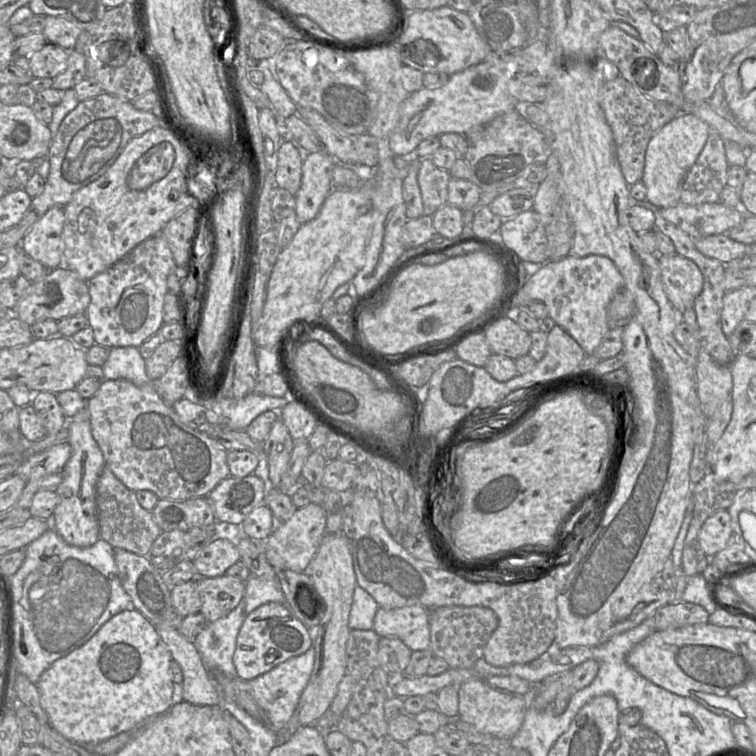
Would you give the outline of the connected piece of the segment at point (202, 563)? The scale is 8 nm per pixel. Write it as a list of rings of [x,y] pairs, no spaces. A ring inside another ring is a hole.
[[[215,537],[193,561],[198,577],[218,577],[240,560],[235,543],[227,537]]]

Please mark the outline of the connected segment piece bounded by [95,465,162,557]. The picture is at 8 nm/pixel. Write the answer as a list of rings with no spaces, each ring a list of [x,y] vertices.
[[[106,465],[102,468],[96,484],[95,500],[100,538],[114,549],[123,549],[147,557],[152,544],[162,531],[152,512],[139,504],[135,492],[128,489]]]

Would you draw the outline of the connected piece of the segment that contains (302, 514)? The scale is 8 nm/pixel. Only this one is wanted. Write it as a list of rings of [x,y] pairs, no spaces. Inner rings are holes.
[[[310,503],[297,508],[287,521],[277,522],[276,528],[266,541],[267,545],[283,559],[287,568],[294,572],[304,572],[317,553],[325,534],[326,511],[322,505]]]

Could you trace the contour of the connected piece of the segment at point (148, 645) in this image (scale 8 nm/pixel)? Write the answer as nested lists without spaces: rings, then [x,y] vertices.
[[[137,609],[124,610],[111,619],[109,619],[102,627],[82,646],[76,648],[64,657],[57,659],[49,668],[47,668],[38,683],[36,684],[40,694],[40,703],[49,717],[49,724],[52,728],[66,739],[78,744],[97,744],[108,740],[120,733],[131,731],[137,725],[141,724],[148,718],[154,718],[157,715],[165,713],[174,703],[182,702],[182,686],[176,684],[172,679],[171,661],[172,655],[158,634],[154,625]]]

